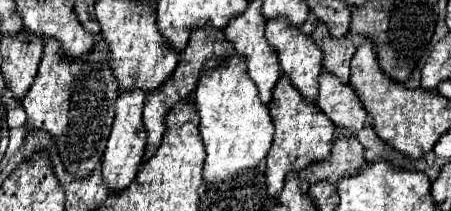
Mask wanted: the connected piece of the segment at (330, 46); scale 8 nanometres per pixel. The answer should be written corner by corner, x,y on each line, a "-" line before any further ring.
320,24
312,32
312,38
320,46
320,50
324,52
324,68
328,72
336,74
342,82
348,82
350,80
350,60
356,52
352,40
330,36
328,28
324,28
324,24

